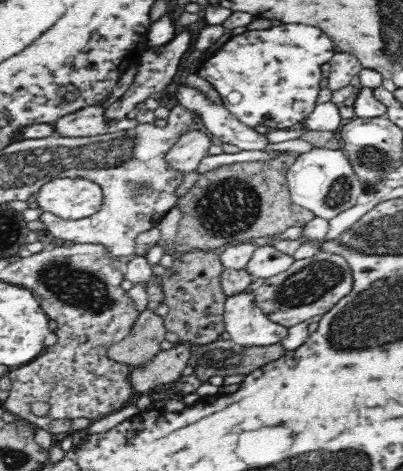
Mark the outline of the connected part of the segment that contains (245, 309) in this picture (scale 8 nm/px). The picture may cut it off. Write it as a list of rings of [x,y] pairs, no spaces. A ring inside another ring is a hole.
[[[251,292],[227,296],[222,316],[230,339],[245,347],[270,346],[287,335],[287,327],[273,323],[257,306]]]

